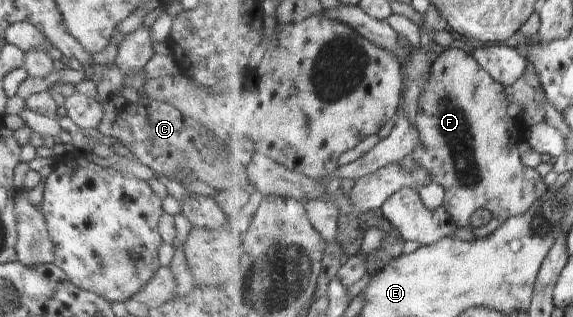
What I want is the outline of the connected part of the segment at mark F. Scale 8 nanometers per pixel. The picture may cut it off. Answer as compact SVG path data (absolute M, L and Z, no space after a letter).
M448 48L444 53L442 53L435 64L433 65L433 76L431 82L427 85L424 95L421 97L421 110L416 118L416 124L421 131L421 142L420 145L415 149L412 154L417 163L425 167L432 177L432 181L443 185L446 188L445 203L447 210L453 215L455 222L459 227L470 227L472 225L472 217L478 209L487 209L491 213L491 220L485 224L481 225L479 229L476 230L476 235L482 239L492 235L495 231L500 229L500 226L504 222L507 222L510 218L514 218L519 215L527 214L528 211L535 206L536 201L542 199L546 193L549 192L546 181L544 181L542 175L538 173L536 168L526 167L522 163L522 153L520 153L520 144L527 139L529 131L532 129L528 123L524 120L523 116L510 117L508 115L508 107L510 107L509 97L507 96L507 86L499 81L496 81L495 77L490 75L488 70L485 70L475 58L474 55L468 55L468 51L464 51L461 48Z

